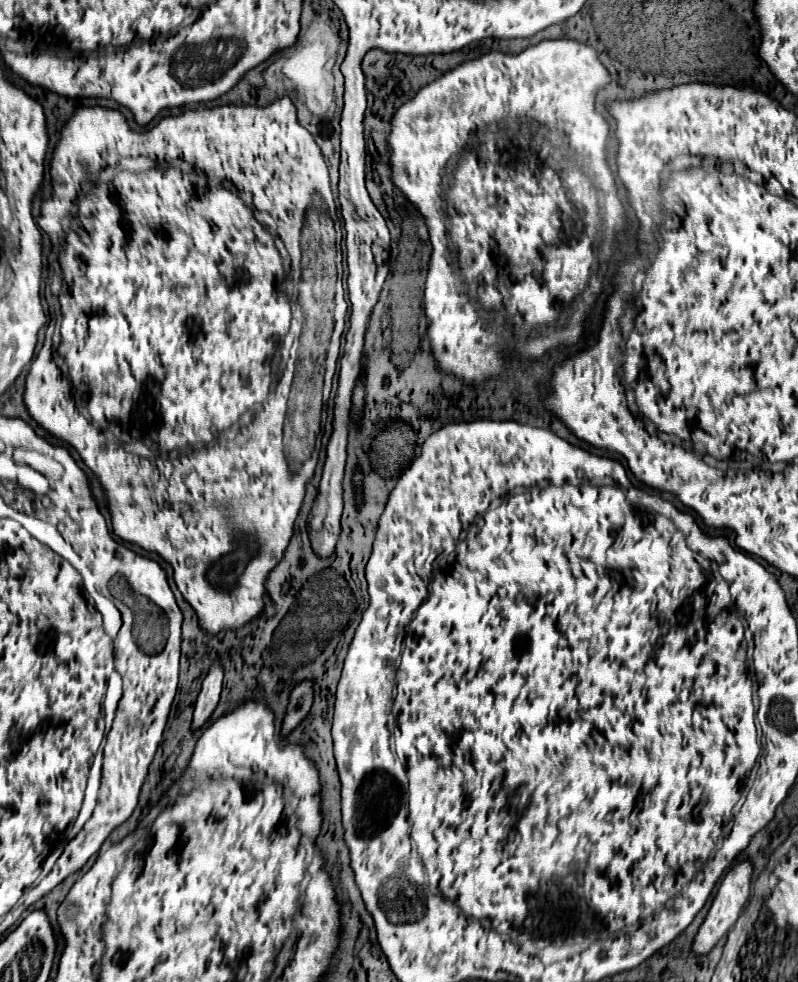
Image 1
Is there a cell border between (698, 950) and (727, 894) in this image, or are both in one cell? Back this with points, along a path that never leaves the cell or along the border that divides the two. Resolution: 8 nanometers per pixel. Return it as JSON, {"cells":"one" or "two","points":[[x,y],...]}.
{"cells":"one","points":[[727,920]]}

